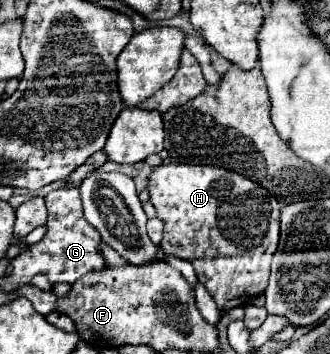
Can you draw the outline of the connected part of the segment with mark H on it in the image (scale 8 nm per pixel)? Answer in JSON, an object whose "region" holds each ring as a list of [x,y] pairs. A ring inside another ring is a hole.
{"region":[[[171,162],[153,168],[147,188],[157,218],[165,224],[161,248],[193,264],[221,312],[247,306],[255,294],[265,292],[269,264],[279,244],[281,206],[263,186],[217,166]],[[203,246],[215,248],[215,254],[201,254]]]}

